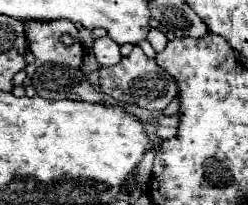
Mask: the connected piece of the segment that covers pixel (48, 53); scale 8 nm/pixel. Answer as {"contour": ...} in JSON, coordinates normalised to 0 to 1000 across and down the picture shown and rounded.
{"contour":[[[254,93],[246,102],[190,102],[190,112],[109,102],[101,112],[101,161],[109,161],[109,190],[117,190],[117,239],[141,268],[141,307],[101,337],[101,346],[117,346],[117,366],[133,366],[133,337],[149,337],[173,307],[246,307],[246,317],[270,317],[270,327],[327,337],[335,278],[343,278],[343,239],[319,210],[310,132],[294,112],[254,102]]]}

